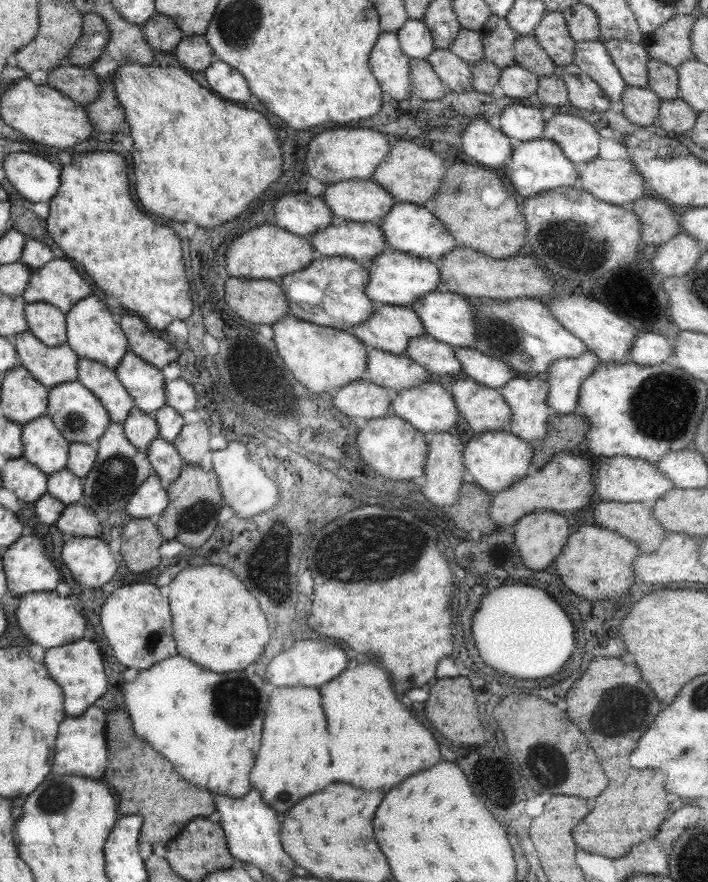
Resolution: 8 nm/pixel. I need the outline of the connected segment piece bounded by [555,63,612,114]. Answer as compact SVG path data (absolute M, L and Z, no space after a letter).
M571 63L555 67L555 71L564 82L568 106L573 106L575 110L587 110L599 114L612 108L609 97L578 66Z

